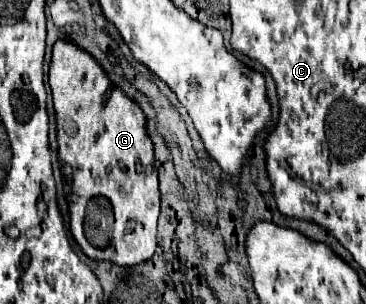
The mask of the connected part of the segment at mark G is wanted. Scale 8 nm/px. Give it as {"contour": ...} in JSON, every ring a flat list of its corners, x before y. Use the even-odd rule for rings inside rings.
{"contour":[[60,39,56,41,54,45,54,51,52,51,52,63,50,63,50,87,52,87,52,97,54,97,54,109,56,109,56,119,58,119,58,157,60,161,64,161,66,165,74,167,74,175,72,175,72,183,74,183,74,195,72,195,72,203,70,203,70,229,72,229,72,235,76,239,76,243,82,247,82,251,92,257,92,259,106,259,106,261,112,261,116,265,138,265,146,259,150,259,156,251,156,221,158,221,158,215,160,215,160,189,158,189,158,171,154,169,154,143,148,135,148,129,146,129,146,115,144,111,140,109,140,105,130,99,122,89,114,87,108,73,104,71,104,67,88,53,84,51,82,47,78,47,74,41,68,41,68,39],[136,159,142,161,142,169,136,171]]}

